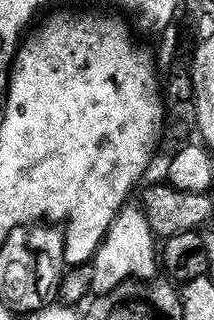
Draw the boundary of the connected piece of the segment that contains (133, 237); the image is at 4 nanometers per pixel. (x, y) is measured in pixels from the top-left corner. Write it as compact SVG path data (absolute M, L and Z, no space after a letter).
M128 203L111 224L111 230L103 240L103 245L95 253L93 272L91 273L91 293L106 295L131 282L150 283L156 280L161 269L161 257L157 252L157 238L151 231L146 212L138 209L135 203Z

